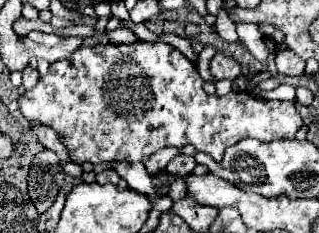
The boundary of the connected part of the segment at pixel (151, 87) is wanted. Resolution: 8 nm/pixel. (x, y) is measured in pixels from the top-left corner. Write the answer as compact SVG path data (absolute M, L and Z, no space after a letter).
M138 41L134 45L94 45L80 47L70 57L54 61L38 85L26 91L20 101L20 111L28 121L42 123L64 135L64 145L70 151L74 163L138 163L146 161L162 147L194 145L196 151L222 159L224 151L238 143L238 139L254 137L270 143L274 139L294 139L302 117L298 115L294 101L266 101L248 91L230 91L224 97L208 95L202 89L202 79L190 59L186 59L176 47L164 41Z

